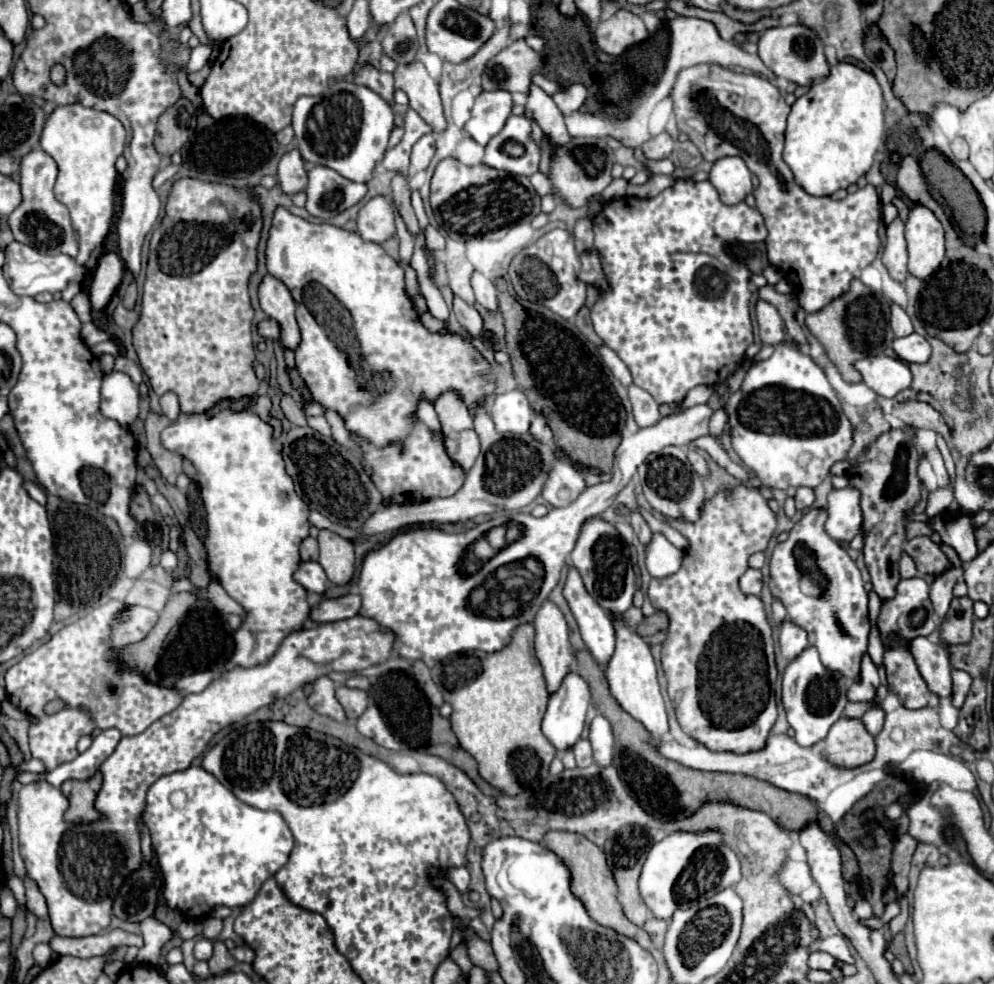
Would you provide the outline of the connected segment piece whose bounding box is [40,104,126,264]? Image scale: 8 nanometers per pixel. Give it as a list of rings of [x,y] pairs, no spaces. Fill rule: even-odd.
[[[82,104],[58,106],[46,120],[40,146],[58,164],[58,180],[54,196],[70,210],[72,226],[78,232],[80,252],[76,262],[84,264],[90,252],[102,244],[110,230],[114,216],[114,190],[116,190],[116,160],[124,152],[126,130],[122,122],[102,110],[84,108]]]

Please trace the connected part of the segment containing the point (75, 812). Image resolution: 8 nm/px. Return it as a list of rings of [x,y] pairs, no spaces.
[[[96,772],[92,780],[80,782],[80,780],[68,780],[62,784],[62,792],[70,800],[70,808],[66,810],[64,818],[74,824],[90,824],[102,818],[102,814],[94,808],[96,794],[102,784],[102,774]]]

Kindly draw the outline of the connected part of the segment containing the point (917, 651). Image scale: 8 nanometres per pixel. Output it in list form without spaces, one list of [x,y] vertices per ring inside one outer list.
[[[916,638],[912,642],[910,652],[916,660],[916,666],[922,678],[928,684],[928,690],[940,698],[952,696],[952,666],[948,660],[948,652],[942,644],[934,644],[930,638]]]

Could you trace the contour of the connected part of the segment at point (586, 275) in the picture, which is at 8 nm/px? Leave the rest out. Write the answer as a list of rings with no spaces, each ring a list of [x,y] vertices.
[[[592,250],[590,254],[582,254],[580,256],[582,262],[582,270],[580,270],[580,280],[586,284],[596,286],[598,290],[606,290],[608,282],[604,278],[604,272],[600,270],[600,256],[596,254],[596,250]]]

